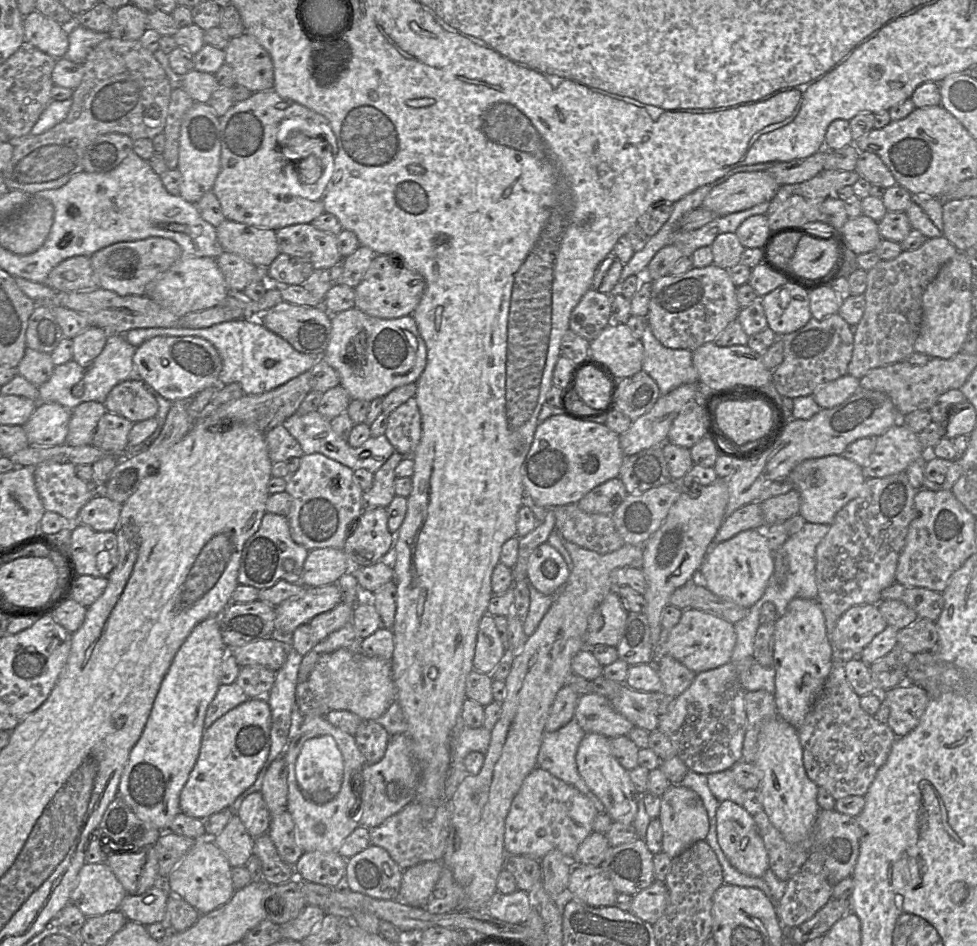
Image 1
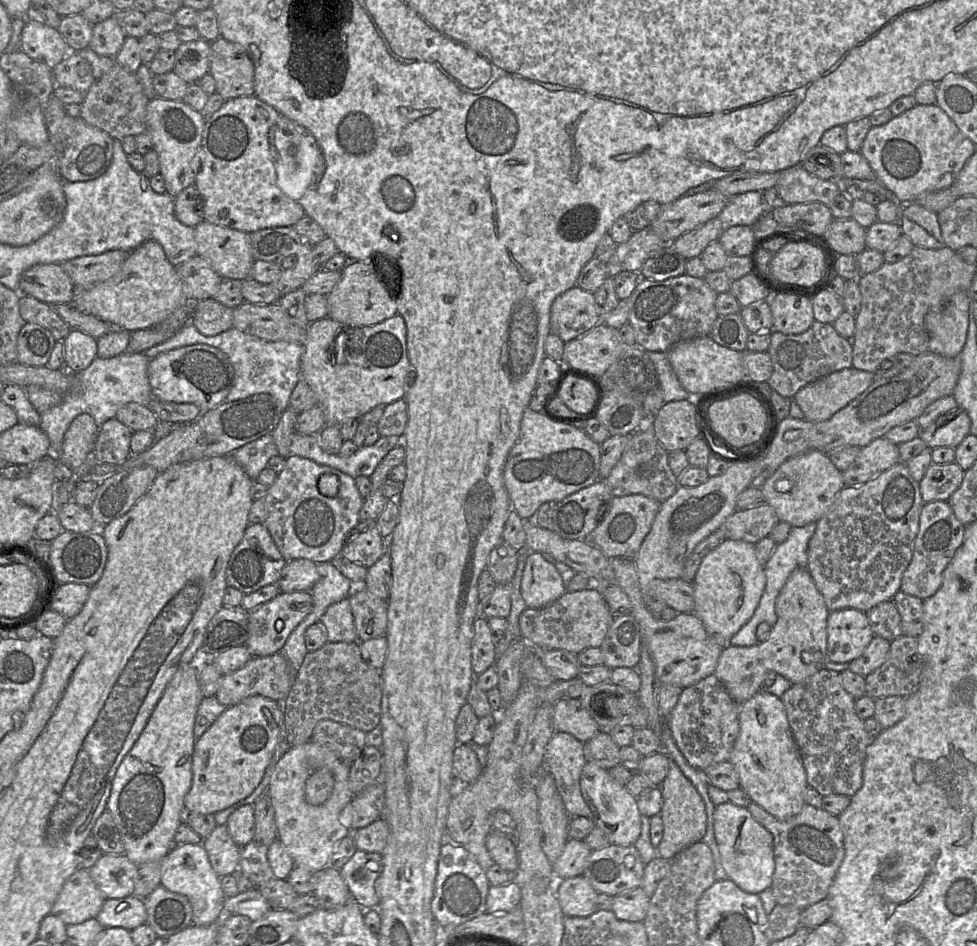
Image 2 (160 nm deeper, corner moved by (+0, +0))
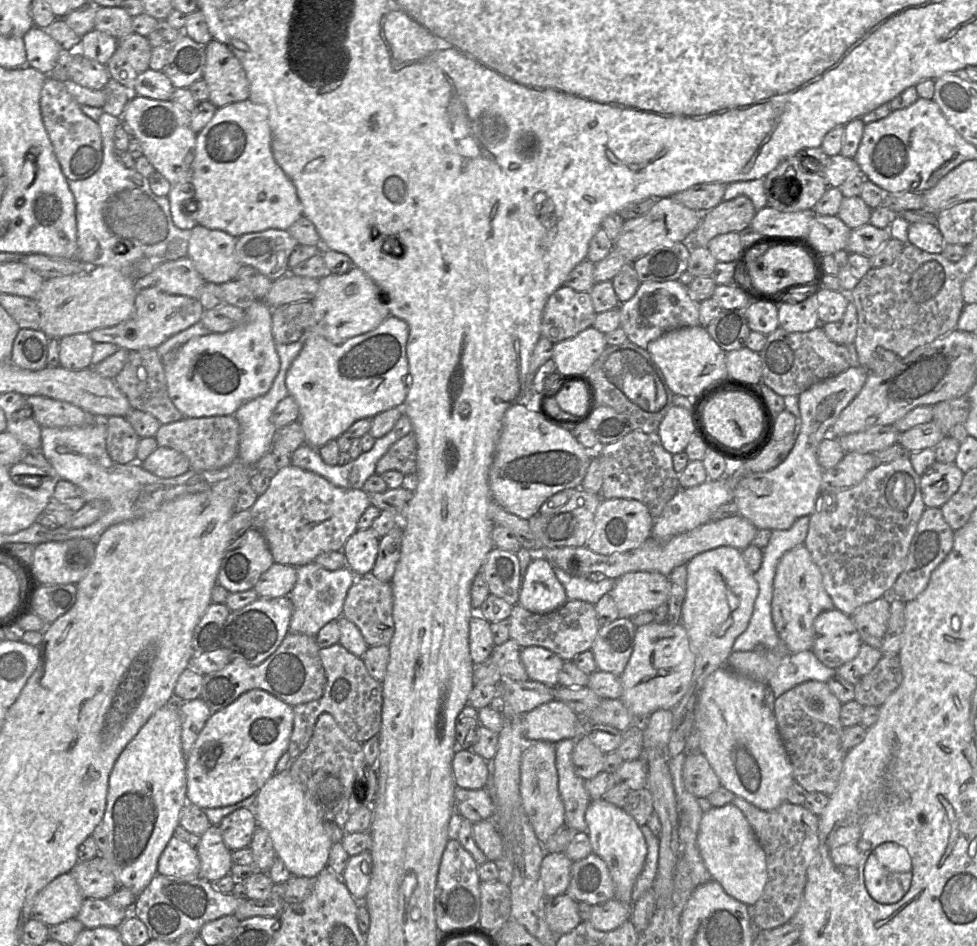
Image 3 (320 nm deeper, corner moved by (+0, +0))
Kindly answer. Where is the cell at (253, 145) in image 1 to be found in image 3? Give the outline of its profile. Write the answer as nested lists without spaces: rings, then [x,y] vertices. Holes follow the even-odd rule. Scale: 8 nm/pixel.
[[[247,99],[217,108],[212,119],[197,133],[190,171],[190,182],[194,186],[195,195],[193,200],[184,205],[183,213],[198,225],[221,230],[238,238],[267,229],[287,230],[302,216],[303,207],[296,188],[273,157],[268,117],[269,111],[265,106]]]

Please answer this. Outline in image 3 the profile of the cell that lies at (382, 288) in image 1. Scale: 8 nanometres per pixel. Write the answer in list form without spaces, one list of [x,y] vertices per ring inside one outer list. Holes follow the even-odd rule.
[[[353,267],[345,274],[327,273],[319,279],[318,291],[311,301],[314,317],[312,324],[303,330],[304,337],[302,340],[309,335],[319,335],[335,345],[340,345],[351,337],[375,329],[390,314],[388,304],[382,304],[379,301],[379,290],[375,282],[359,267]]]

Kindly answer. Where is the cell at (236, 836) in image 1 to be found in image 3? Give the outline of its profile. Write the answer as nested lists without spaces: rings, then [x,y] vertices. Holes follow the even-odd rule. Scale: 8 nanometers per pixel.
[[[210,825],[200,836],[196,851],[199,858],[199,877],[216,882],[230,875],[232,851],[224,844],[218,825]]]

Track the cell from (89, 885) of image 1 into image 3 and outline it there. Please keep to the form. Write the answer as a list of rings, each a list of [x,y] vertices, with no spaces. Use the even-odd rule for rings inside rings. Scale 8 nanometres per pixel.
[[[71,873],[57,876],[36,896],[32,918],[47,926],[76,918],[84,896]]]

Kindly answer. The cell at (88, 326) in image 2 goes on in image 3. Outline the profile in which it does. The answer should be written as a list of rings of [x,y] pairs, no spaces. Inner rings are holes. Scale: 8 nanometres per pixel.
[[[154,287],[139,288],[133,315],[115,326],[89,332],[94,343],[112,343],[119,349],[156,349],[174,334],[201,321],[204,308],[198,299],[165,293]]]

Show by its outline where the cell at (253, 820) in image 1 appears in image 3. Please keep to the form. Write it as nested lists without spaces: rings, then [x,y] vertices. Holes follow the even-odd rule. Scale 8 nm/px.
[[[252,807],[236,809],[221,820],[218,828],[224,844],[230,851],[248,848],[257,828]]]

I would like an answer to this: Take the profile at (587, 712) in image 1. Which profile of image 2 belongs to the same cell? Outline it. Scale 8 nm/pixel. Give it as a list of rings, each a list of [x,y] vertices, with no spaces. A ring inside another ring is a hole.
[[[578,698],[557,701],[553,705],[552,722],[555,732],[571,734],[584,744],[601,731]]]

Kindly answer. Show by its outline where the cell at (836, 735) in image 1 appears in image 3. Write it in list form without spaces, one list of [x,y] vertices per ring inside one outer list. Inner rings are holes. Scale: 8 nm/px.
[[[803,682],[775,700],[778,732],[793,767],[794,780],[808,793],[832,794],[837,788],[846,753],[842,746],[842,703],[826,682]]]

